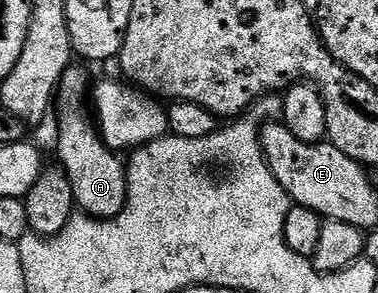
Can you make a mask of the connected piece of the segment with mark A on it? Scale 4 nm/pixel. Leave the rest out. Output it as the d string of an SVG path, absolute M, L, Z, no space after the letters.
M72 66L67 69L59 82L57 91L57 110L59 106L59 138L57 140L57 156L58 163L66 172L66 178L72 185L74 200L76 207L92 218L115 218L124 208L127 199L127 171L124 161L111 151L103 142L98 132L98 127L94 124L88 114L85 112L85 96L89 94L89 86L87 90L87 78L78 69Z

